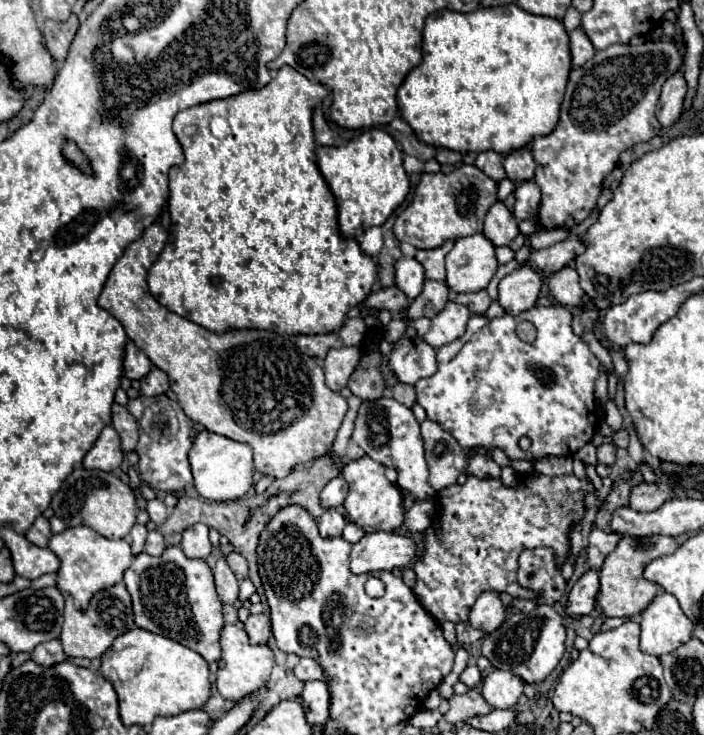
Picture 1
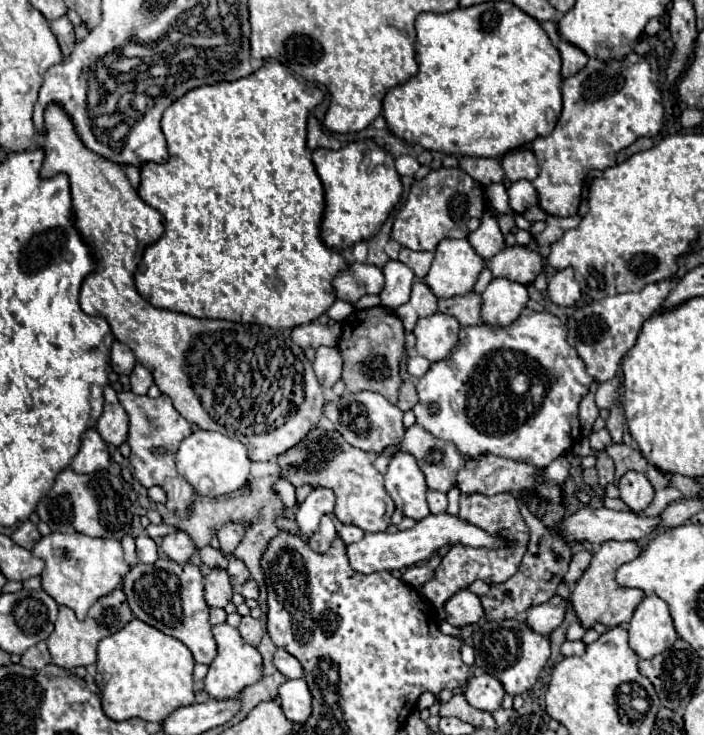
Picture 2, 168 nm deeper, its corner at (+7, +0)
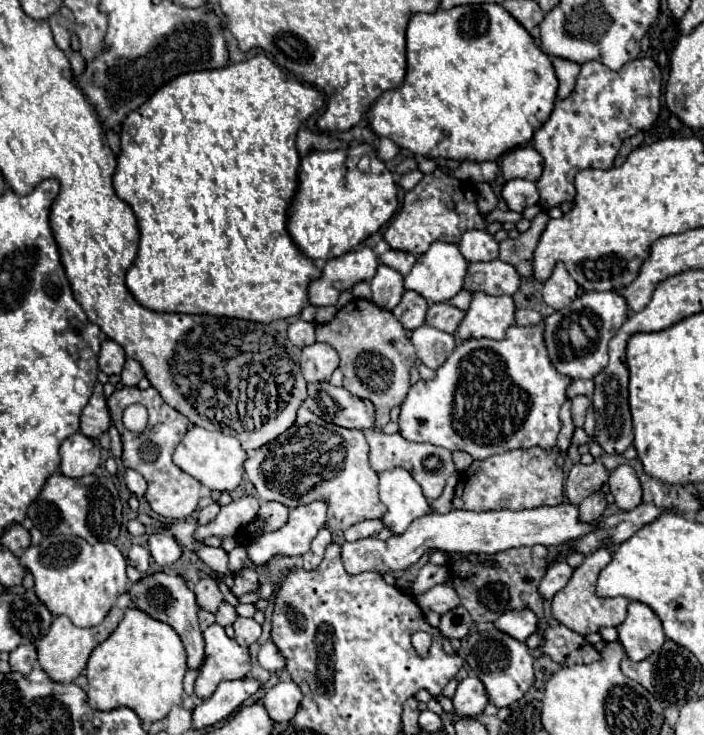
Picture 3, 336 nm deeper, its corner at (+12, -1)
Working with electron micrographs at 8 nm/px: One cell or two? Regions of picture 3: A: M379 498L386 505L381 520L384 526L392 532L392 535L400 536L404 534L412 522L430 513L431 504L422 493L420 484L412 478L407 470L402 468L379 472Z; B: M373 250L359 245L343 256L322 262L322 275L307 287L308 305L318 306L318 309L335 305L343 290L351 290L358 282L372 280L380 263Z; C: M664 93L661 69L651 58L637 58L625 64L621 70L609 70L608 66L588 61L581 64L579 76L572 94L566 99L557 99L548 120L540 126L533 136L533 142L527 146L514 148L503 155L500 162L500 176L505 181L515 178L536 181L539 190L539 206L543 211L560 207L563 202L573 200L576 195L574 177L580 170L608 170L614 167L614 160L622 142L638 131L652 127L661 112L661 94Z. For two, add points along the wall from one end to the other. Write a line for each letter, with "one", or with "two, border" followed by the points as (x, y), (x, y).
A: one
B: one
C: two, border (530, 143), (542, 159), (542, 170), (537, 181)

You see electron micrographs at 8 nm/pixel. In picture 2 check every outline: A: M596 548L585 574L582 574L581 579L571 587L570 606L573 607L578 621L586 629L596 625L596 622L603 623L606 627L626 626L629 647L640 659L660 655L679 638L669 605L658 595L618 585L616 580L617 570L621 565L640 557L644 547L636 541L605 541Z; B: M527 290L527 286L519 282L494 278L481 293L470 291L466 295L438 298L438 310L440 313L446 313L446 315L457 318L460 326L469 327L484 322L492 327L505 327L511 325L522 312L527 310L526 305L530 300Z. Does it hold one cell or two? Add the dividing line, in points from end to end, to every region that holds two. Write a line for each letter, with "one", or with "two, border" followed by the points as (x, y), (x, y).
A: two, border (646, 594), (634, 609), (627, 626)
B: two, border (480, 293), (482, 299), (480, 318), (482, 321)

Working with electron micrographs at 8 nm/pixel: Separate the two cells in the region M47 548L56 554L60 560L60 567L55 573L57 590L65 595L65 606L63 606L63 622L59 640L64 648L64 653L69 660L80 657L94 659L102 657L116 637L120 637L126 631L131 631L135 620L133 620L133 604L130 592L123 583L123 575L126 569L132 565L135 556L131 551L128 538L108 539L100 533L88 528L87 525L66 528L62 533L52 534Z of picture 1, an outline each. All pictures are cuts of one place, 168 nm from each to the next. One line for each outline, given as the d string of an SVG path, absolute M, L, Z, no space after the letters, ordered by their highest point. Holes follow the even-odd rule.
M87 525L66 528L62 533L52 534L47 548L60 560L60 567L55 573L57 590L64 595L71 595L76 609L80 611L89 607L96 593L122 583L126 569L135 559L128 538L108 539Z
M117 583L96 593L91 599L89 607L84 611L76 609L71 595L65 595L59 640L69 660L74 659L74 657L85 657L89 660L96 657L101 658L105 651L112 646L114 639L126 631L131 631L134 624L130 592L126 589L126 584Z

